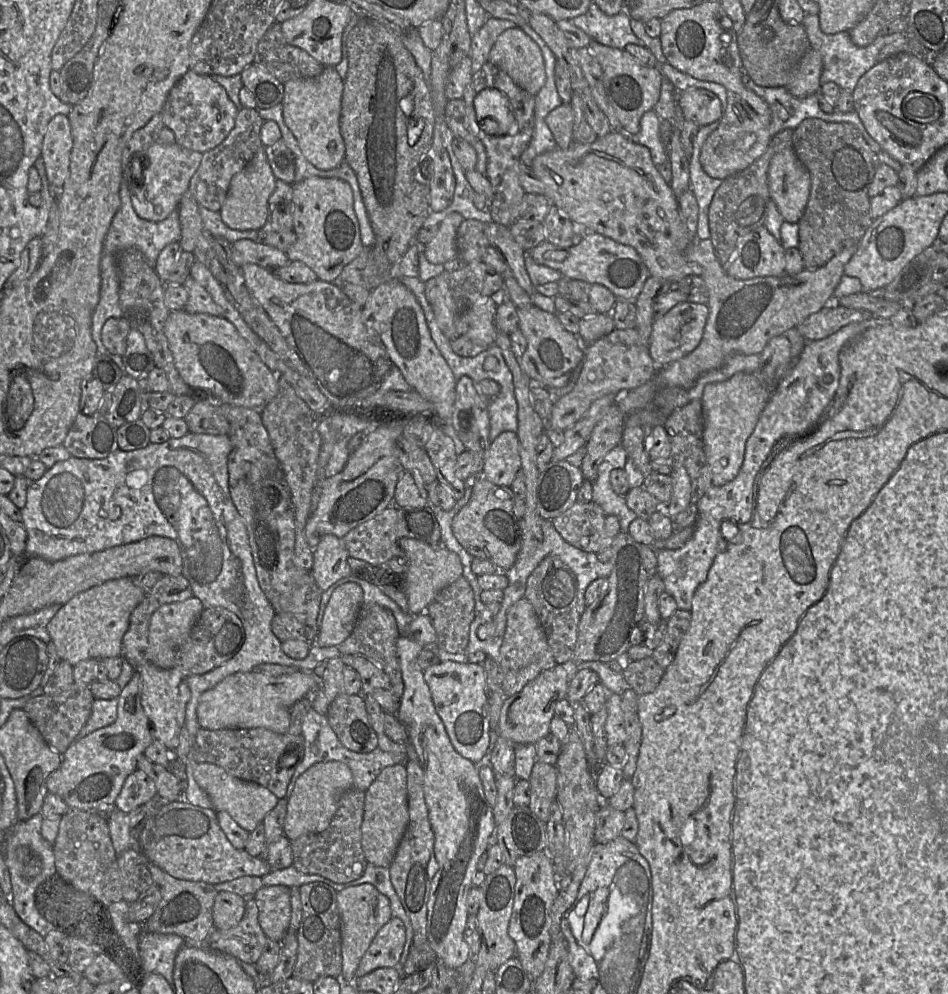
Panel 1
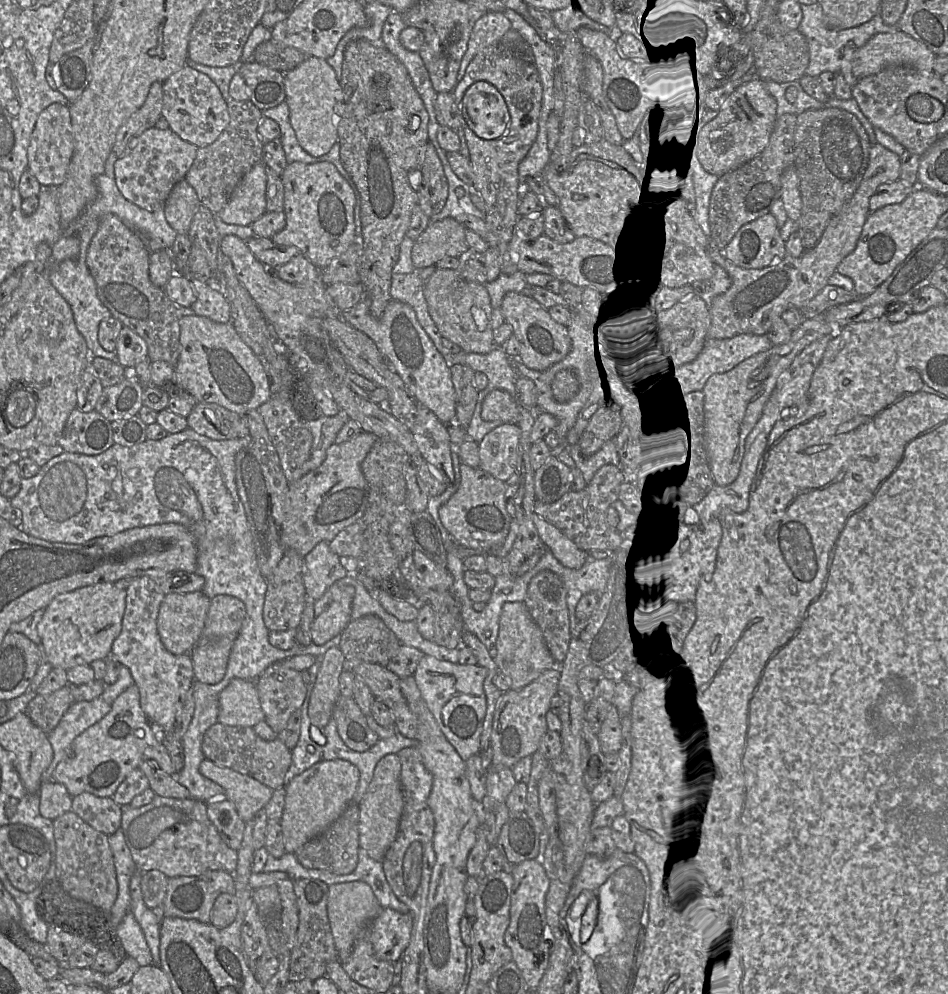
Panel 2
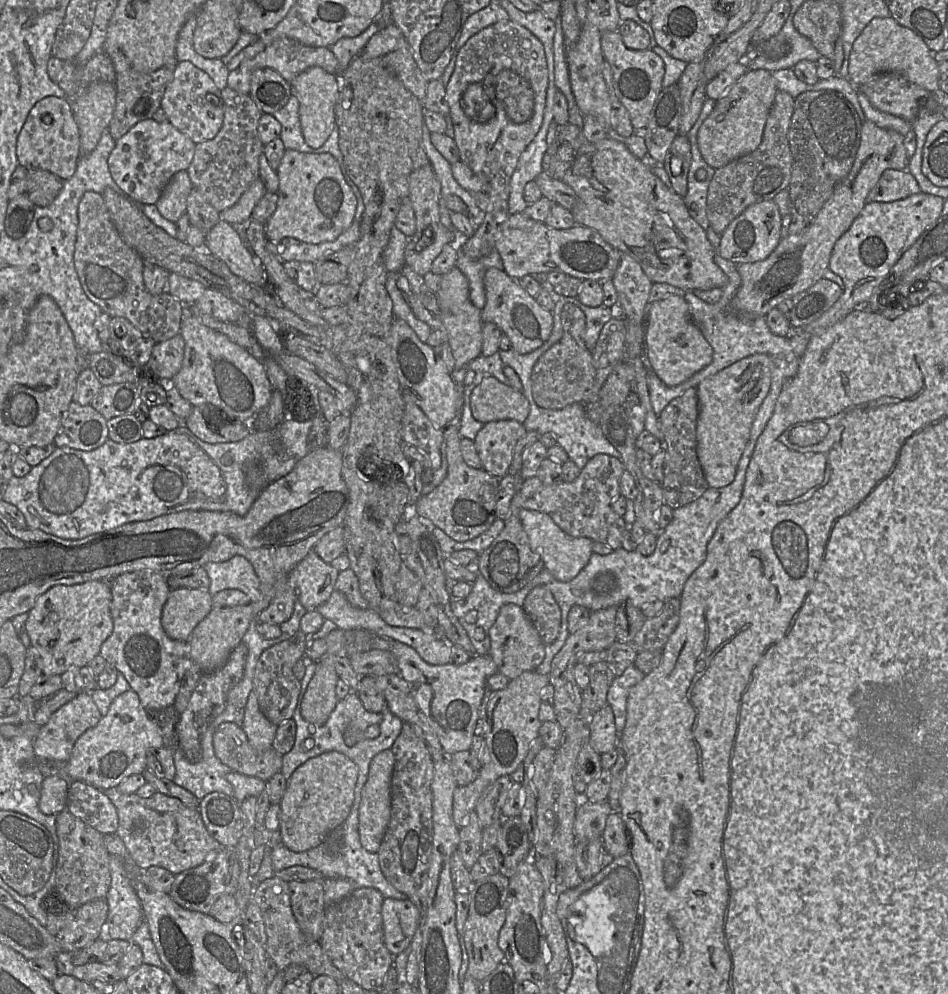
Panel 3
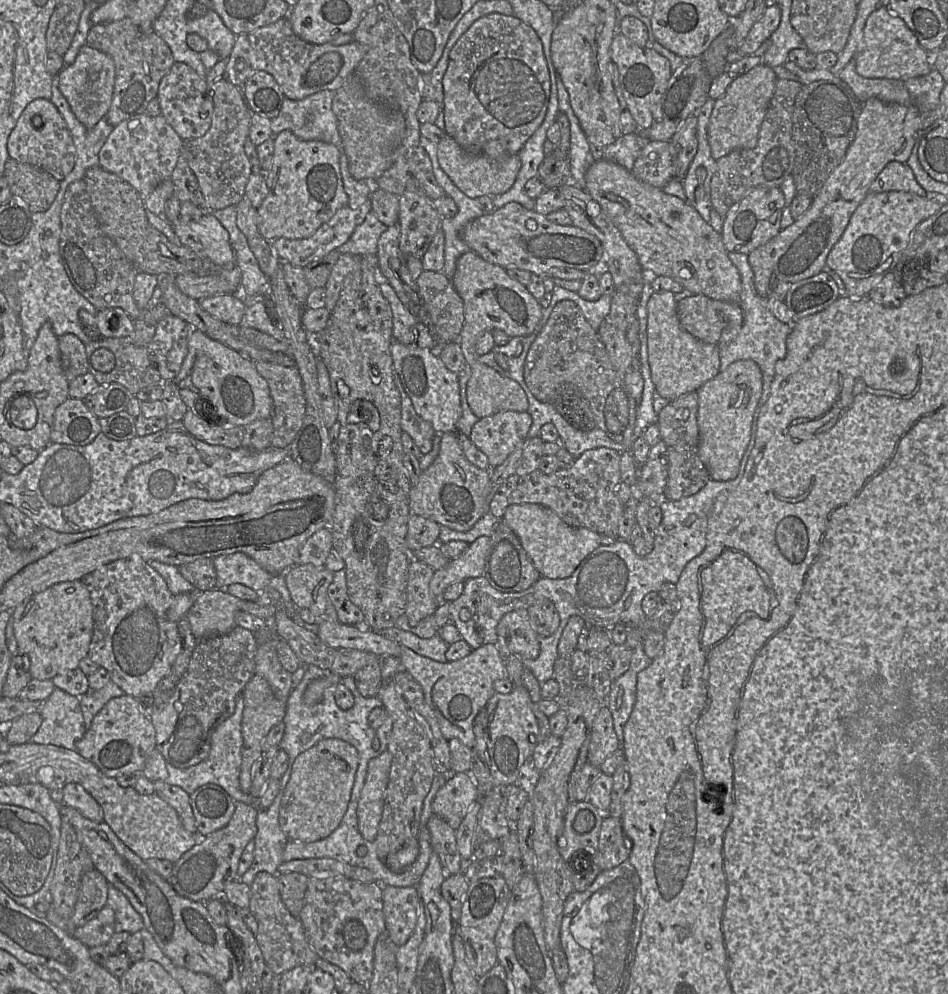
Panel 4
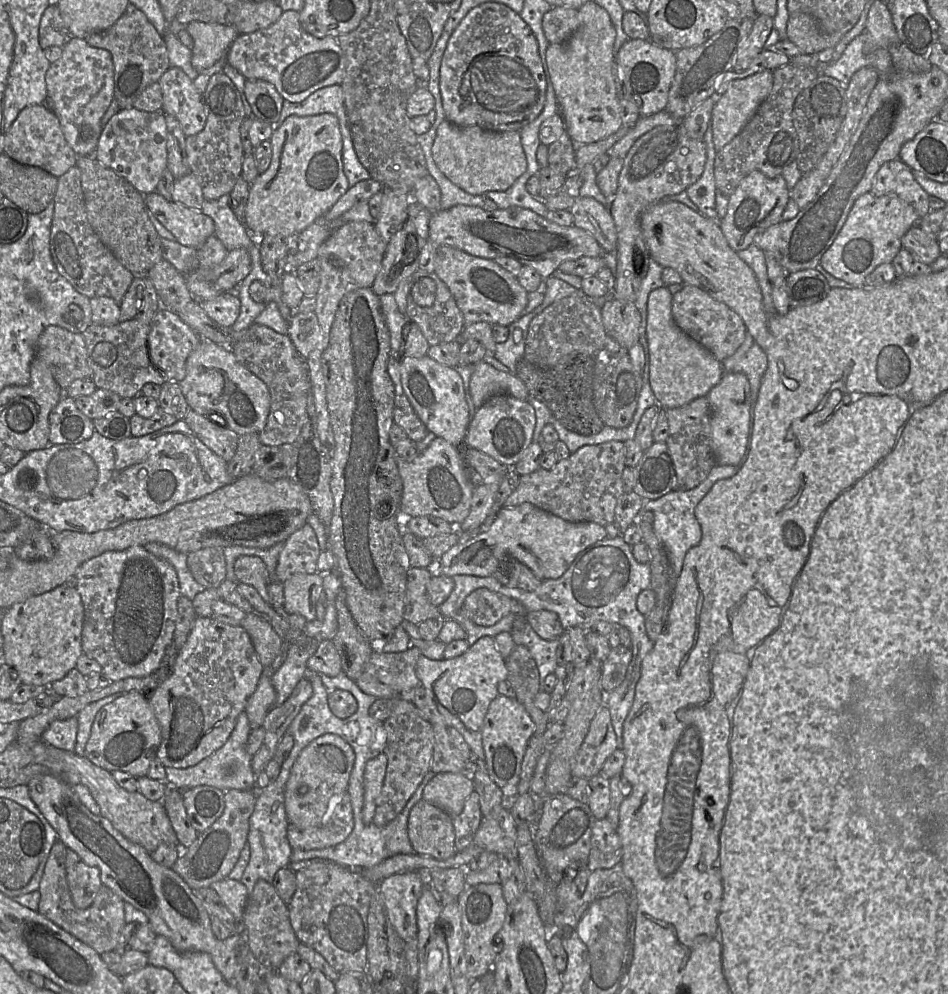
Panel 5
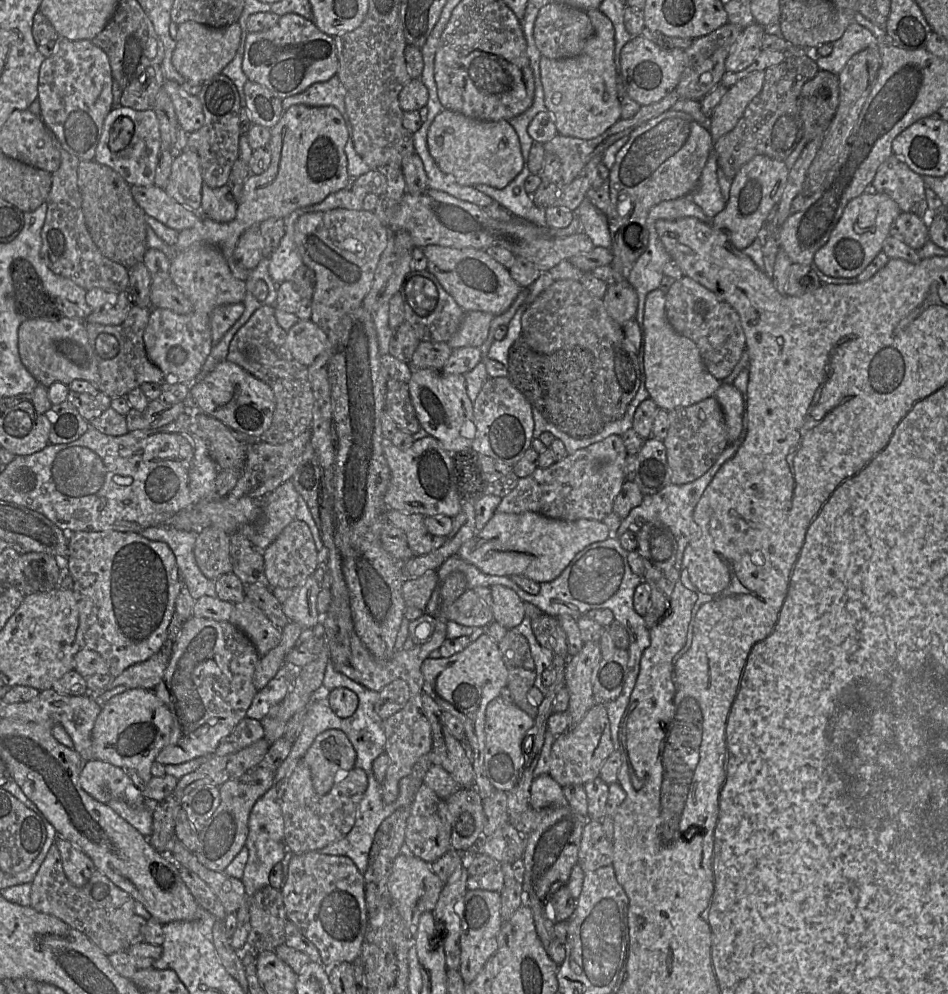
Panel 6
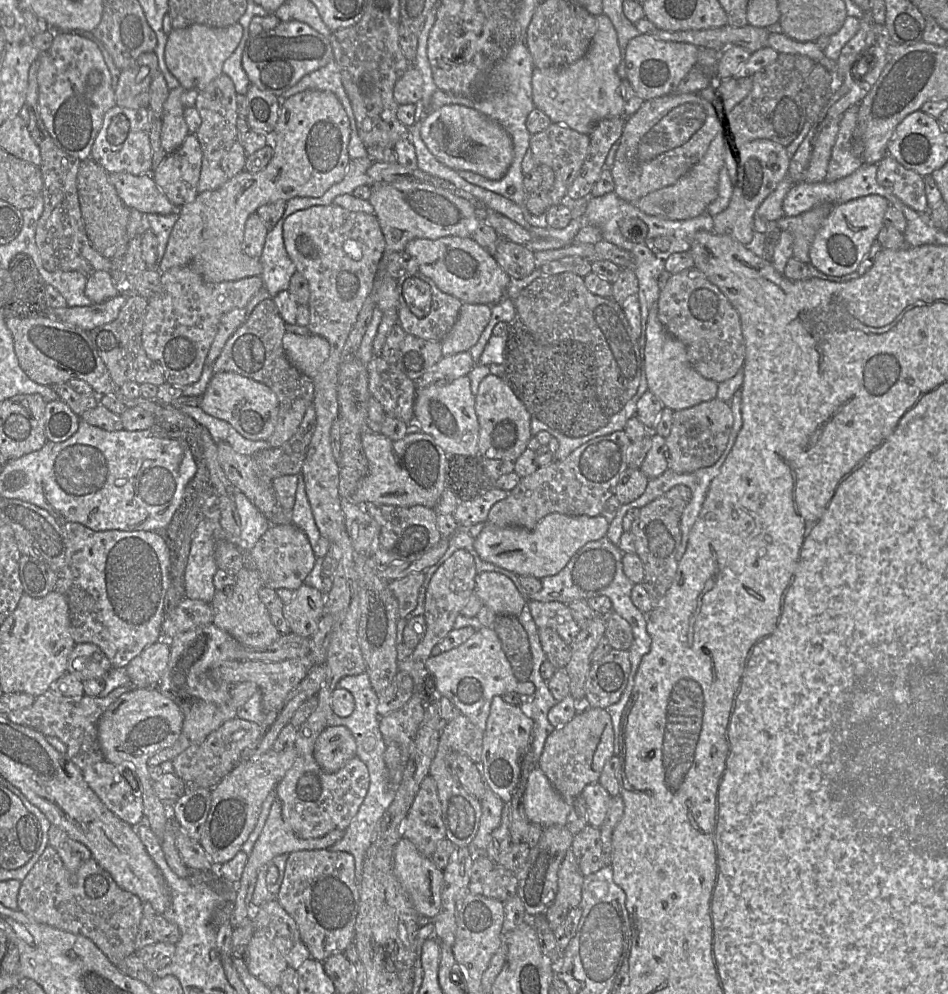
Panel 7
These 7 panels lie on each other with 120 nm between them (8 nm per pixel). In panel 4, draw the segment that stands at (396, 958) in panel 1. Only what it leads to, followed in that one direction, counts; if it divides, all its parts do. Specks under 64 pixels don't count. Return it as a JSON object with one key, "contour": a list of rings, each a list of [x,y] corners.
{"contour":[[[383,886],[386,931],[397,947],[404,945],[416,928],[420,899],[415,886]]]}

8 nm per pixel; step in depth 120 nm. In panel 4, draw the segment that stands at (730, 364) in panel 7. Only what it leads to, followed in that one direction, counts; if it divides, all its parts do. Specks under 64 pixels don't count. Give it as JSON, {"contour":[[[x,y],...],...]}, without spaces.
{"contour":[[[694,294],[677,302],[677,314],[682,327],[701,342],[717,345],[726,321],[714,307],[714,299]]]}

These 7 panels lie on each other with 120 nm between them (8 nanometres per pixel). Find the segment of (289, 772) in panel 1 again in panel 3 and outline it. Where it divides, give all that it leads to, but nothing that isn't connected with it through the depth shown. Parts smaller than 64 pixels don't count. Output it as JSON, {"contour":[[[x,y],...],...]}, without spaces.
{"contour":[[[223,722],[213,735],[216,757],[232,771],[268,782],[282,770],[283,755],[272,747],[257,750],[248,741],[243,728],[233,722]]]}

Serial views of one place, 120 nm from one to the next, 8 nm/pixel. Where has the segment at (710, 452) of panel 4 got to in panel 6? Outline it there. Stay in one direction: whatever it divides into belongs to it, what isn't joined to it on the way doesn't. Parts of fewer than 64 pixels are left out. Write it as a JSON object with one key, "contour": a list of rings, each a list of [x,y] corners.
{"contour":[[[722,383],[713,396],[720,404],[727,427],[728,445],[736,441],[743,428],[743,398],[733,384]]]}

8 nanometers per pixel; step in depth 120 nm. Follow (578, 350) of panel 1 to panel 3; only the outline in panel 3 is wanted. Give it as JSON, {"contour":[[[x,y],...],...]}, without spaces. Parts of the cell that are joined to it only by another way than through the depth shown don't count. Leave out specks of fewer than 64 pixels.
{"contour":[[[491,267],[483,278],[486,302],[481,309],[483,323],[493,322],[510,339],[512,349],[527,354],[539,348],[549,338],[553,329],[552,312],[540,306],[520,285],[503,270]]]}

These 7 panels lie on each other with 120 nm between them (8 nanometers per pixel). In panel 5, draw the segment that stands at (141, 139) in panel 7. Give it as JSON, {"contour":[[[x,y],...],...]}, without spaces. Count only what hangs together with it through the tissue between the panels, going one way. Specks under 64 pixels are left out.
{"contour":[[[135,107],[120,109],[103,127],[94,157],[128,181],[142,195],[155,192],[167,168],[167,125],[162,111],[147,112]]]}

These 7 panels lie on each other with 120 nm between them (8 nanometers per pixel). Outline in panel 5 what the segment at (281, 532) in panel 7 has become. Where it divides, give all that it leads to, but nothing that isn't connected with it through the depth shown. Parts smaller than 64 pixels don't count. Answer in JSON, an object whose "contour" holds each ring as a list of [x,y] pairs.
{"contour":[[[306,523],[283,542],[275,569],[275,581],[284,582],[294,574],[314,574],[320,548],[316,534]]]}

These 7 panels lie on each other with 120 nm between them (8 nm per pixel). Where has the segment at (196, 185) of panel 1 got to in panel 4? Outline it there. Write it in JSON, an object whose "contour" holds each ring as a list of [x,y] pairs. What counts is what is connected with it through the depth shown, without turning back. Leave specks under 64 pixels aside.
{"contour":[[[224,77],[209,85],[213,98],[213,115],[209,130],[201,137],[184,141],[183,155],[197,178],[208,210],[236,205],[245,197],[245,188],[252,174],[244,143],[249,137],[252,111],[240,89]]]}

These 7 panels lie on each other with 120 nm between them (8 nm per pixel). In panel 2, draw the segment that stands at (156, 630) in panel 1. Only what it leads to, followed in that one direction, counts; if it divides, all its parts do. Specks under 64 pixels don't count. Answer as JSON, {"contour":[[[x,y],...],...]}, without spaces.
{"contour":[[[202,591],[165,595],[158,613],[157,631],[170,653],[190,653],[201,637],[210,601]]]}

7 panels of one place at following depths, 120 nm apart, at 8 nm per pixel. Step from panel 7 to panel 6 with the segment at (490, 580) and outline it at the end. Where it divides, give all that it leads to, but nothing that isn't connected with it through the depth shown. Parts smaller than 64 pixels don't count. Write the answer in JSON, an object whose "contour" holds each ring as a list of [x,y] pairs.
{"contour":[[[503,585],[490,587],[493,601],[493,621],[506,629],[518,626],[525,615],[524,601],[517,593]]]}

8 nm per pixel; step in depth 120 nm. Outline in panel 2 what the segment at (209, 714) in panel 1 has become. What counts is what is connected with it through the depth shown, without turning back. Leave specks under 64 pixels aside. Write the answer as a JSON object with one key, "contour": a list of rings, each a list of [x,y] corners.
{"contour":[[[234,678],[218,696],[218,722],[253,727],[265,720],[255,681]]]}

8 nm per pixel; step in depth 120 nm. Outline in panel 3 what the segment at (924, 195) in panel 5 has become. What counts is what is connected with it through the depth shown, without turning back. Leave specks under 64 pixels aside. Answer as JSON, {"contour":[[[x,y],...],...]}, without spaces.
{"contour":[[[885,170],[866,197],[867,202],[893,202],[921,192],[908,170]]]}

